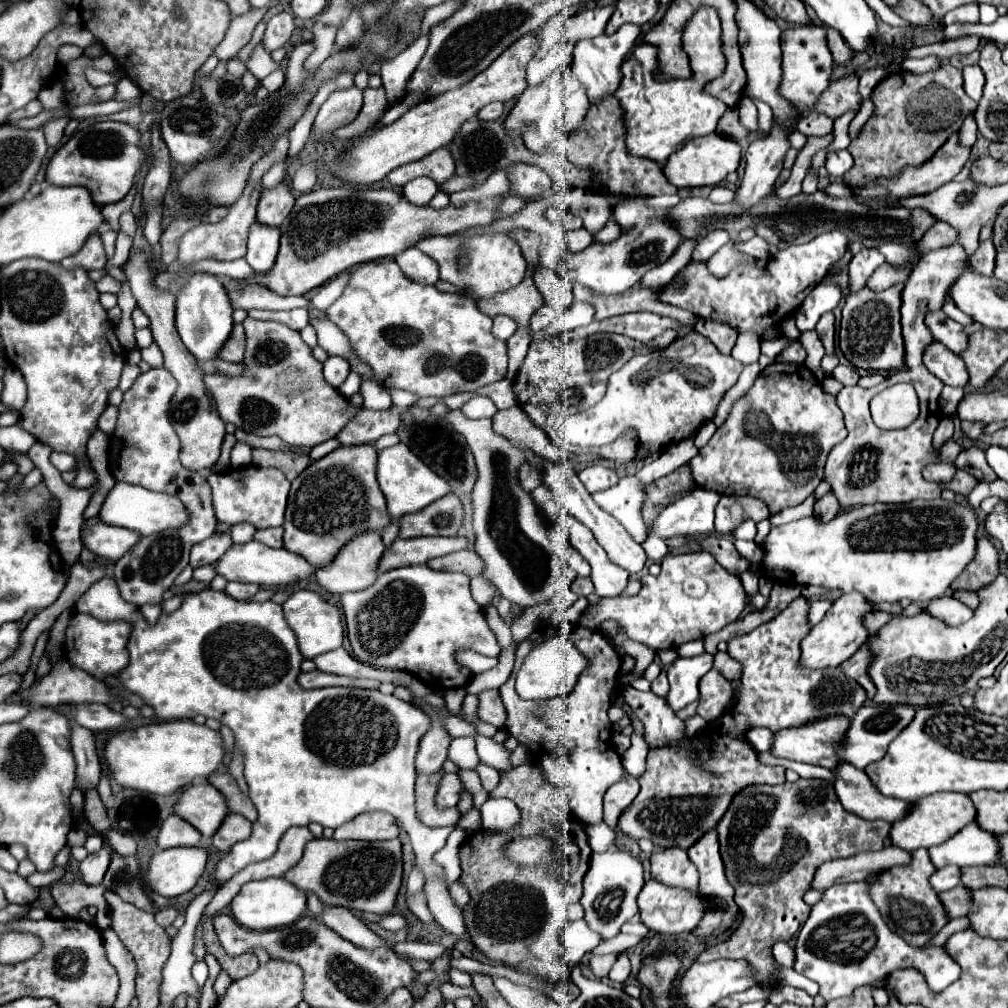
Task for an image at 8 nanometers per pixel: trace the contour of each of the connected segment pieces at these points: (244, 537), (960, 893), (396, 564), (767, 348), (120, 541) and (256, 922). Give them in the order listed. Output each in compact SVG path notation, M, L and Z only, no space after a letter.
M243 522L243 524L235 524L235 526L231 528L231 538L233 538L233 542L243 544L243 542L247 542L247 540L253 540L253 534L255 534L255 532L257 532L257 528L255 528L253 524Z
M955 886L953 890L941 892L939 898L945 904L949 918L965 916L971 910L971 890L965 886Z
M465 536L411 538L411 540L397 538L393 542L393 546L385 550L385 554L379 562L379 572L387 572L387 570L393 570L393 568L401 568L401 566L427 564L433 558L465 550L469 546L471 546L471 542Z
M777 338L777 340L763 340L761 342L761 354L769 356L769 358L775 358L791 340L789 338Z
M95 524L81 536L83 546L89 548L95 556L119 560L125 552L129 552L135 544L139 544L139 532L131 532L129 528L115 528L109 524Z
M265 878L247 882L231 902L231 914L249 930L271 930L297 922L307 912L307 894L285 878Z

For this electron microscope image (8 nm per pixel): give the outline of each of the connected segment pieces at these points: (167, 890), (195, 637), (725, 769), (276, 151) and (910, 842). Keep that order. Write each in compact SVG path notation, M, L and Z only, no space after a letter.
M167 848L153 854L147 870L147 884L161 896L173 898L189 892L207 866L203 848Z
M105 576L95 582L75 604L75 610L87 612L99 620L129 620L133 632L129 638L129 666L117 676L121 684L139 694L149 706L155 708L159 720L191 720L197 714L205 718L215 718L229 726L235 734L235 742L245 754L245 780L249 784L249 796L259 810L259 818L253 824L253 834L249 840L239 842L229 854L217 864L219 886L235 876L241 868L251 862L267 860L277 850L283 832L291 826L307 826L319 822L327 828L337 828L363 812L389 812L407 830L415 856L417 868L425 878L427 906L435 920L459 939L469 940L463 914L453 902L447 884L443 880L443 868L435 864L433 856L443 848L447 836L455 825L447 828L425 828L415 816L415 754L421 736L429 730L429 716L407 704L393 694L381 694L379 690L363 688L319 688L305 690L299 688L297 676L301 666L301 656L297 648L295 634L283 618L281 604L267 602L239 602L231 596L215 590L189 592L183 594L181 608L173 614L161 614L155 626L149 626L137 606L125 602L119 596L113 578Z
M799 596L795 598L779 616L769 620L767 624L755 628L753 632L733 638L729 642L729 656L741 662L741 678L737 686L735 704L717 720L709 722L707 728L701 732L701 740L705 746L701 750L697 748L681 748L671 746L663 750L655 750L647 756L647 770L639 778L641 792L633 800L633 804L621 814L617 826L619 830L629 836L631 840L647 838L655 842L659 848L683 848L689 850L703 834L713 830L723 814L727 812L731 798L735 798L735 792L741 792L747 786L753 784L783 784L785 782L785 768L783 766L767 766L759 762L759 752L749 744L747 732L757 726L765 726L773 732L779 732L783 728L799 728L811 720L827 718L827 716L855 716L859 708L867 702L867 692L861 684L851 680L841 672L841 668L825 668L825 670L811 670L803 668L799 664L799 644L803 636L811 630L809 624L809 600Z
M281 136L279 140L275 140L273 152L263 156L253 166L249 186L245 188L245 192L239 198L239 202L229 208L229 214L219 224L201 222L195 228L191 228L189 232L185 232L183 238L179 238L177 260L181 264L195 264L195 262L205 260L205 258L213 258L213 260L237 260L237 258L243 258L247 254L247 232L249 232L249 226L255 222L255 208L257 208L257 202L259 202L259 194L261 194L261 176L271 168L273 162L277 162L277 160L287 156L287 146L289 146L287 136Z
M951 792L931 794L919 800L915 806L911 806L909 814L891 826L891 842L893 846L899 846L907 852L913 852L917 848L931 848L949 840L955 832L975 822L975 818L977 818L977 812L967 794L951 794Z

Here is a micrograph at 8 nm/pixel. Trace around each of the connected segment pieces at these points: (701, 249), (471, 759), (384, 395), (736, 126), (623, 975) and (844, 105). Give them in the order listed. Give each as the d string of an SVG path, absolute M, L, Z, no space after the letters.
M715 230L715 232L703 236L701 240L697 240L697 246L693 248L693 260L709 260L709 256L713 256L729 240L731 240L731 236L725 230Z
M463 736L463 738L453 738L449 746L449 760L457 764L459 768L465 770L475 770L479 766L479 756L475 752L475 738Z
M361 380L361 396L363 396L363 406L365 408L371 408L371 410L387 410L391 408L391 394L375 384L375 382L369 382L369 380Z
M737 106L735 108L727 108L723 118L719 120L717 132L721 132L727 138L733 138L733 140L741 140L741 138L745 138L749 134L749 130L741 128L741 124L739 124L739 108Z
M621 952L617 954L617 960L609 972L609 980L611 982L617 982L617 984L623 984L631 974L631 964L629 964L629 956L627 952Z
M855 74L845 76L837 82L831 82L829 88L819 98L815 112L827 114L835 120L849 110L859 110L861 108L861 94L857 88L859 88L859 80Z

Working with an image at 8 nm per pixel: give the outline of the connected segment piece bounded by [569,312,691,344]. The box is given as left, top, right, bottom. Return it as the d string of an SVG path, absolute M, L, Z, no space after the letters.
M631 312L631 314L621 314L621 316L613 316L601 322L593 322L587 328L577 328L569 334L569 338L587 338L595 332L615 332L615 334L623 334L629 338L635 338L643 344L647 344L649 340L653 340L655 336L659 336L663 330L673 328L679 336L685 336L687 332L691 332L689 326L681 326L679 322L659 316L659 314L651 314L651 312Z

